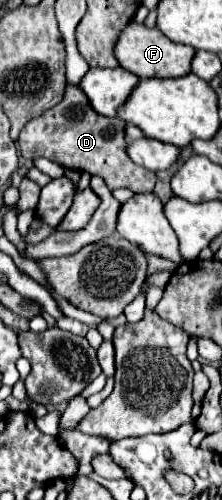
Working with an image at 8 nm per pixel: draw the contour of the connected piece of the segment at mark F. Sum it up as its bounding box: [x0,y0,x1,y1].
[115,22,195,78]

